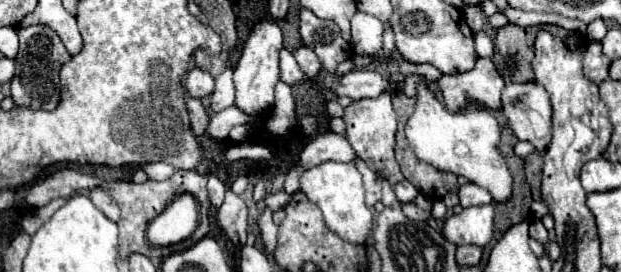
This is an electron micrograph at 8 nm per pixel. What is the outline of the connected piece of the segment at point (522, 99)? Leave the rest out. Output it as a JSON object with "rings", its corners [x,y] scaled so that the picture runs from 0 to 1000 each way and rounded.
{"rings":[[[842,301],[842,309],[816,309],[807,338],[807,419],[816,441],[816,463],[833,500],[833,515],[849,515],[862,537],[862,551],[874,574],[881,537],[887,529],[890,500],[890,397],[884,368],[884,338],[865,301]]]}

